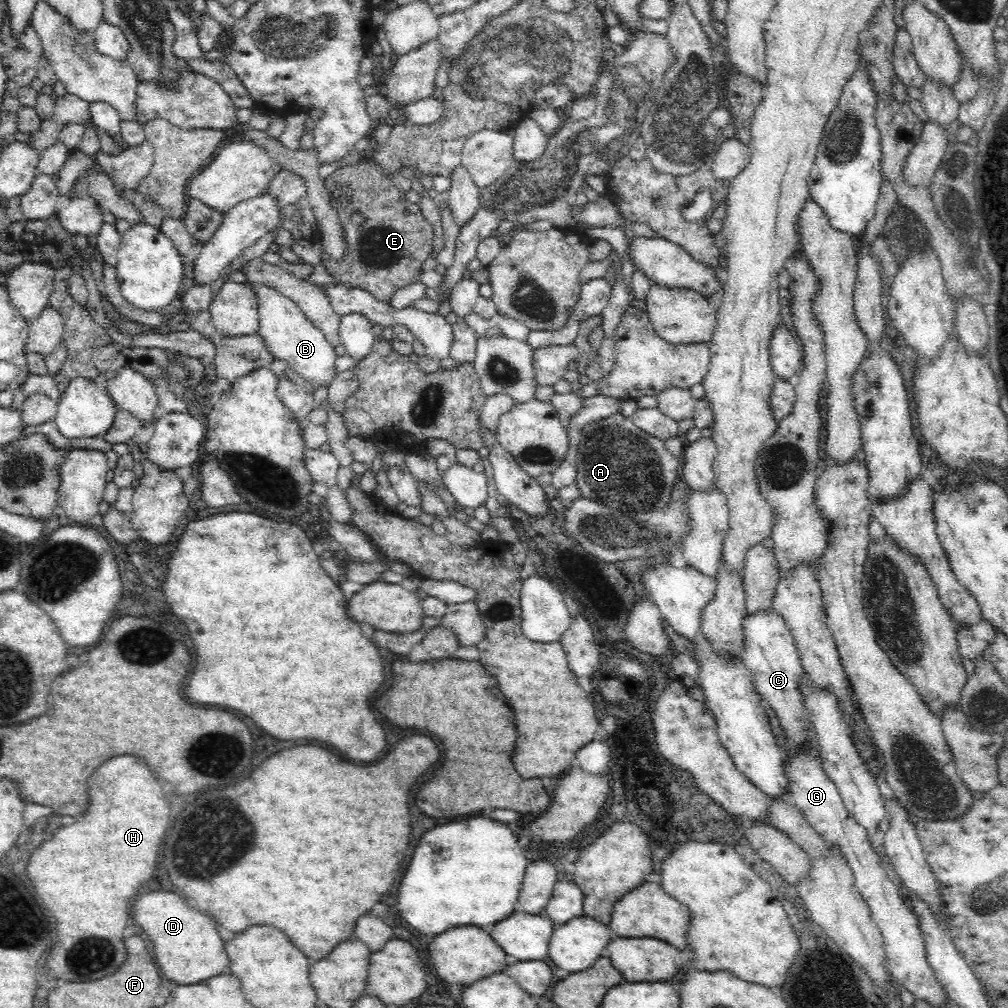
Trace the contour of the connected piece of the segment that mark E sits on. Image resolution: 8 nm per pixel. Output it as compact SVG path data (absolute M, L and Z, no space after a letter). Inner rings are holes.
M371 158L341 167L325 179L324 187L330 205L336 209L342 227L344 250L342 260L332 258L322 252L322 266L334 278L334 282L346 283L370 293L380 302L388 302L396 291L405 291L413 283L418 283L422 264L432 256L432 225L422 216L417 204L400 204L402 191L396 190L391 177ZM342 187L346 194L335 196L333 192ZM352 212L364 212L366 224L356 227L350 223Z

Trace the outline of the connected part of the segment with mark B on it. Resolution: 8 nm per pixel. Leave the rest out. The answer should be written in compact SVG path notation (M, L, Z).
M252 284L259 299L260 332L259 336L265 341L265 346L273 359L286 361L286 366L299 374L312 387L326 387L336 380L336 358L339 350L332 347L324 334L316 329L304 317L295 301L280 295L267 285Z

